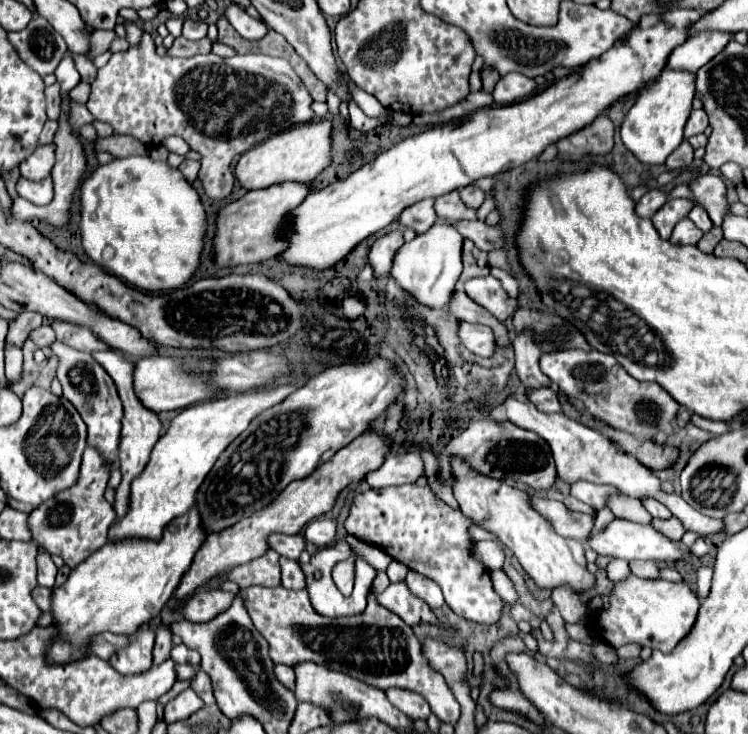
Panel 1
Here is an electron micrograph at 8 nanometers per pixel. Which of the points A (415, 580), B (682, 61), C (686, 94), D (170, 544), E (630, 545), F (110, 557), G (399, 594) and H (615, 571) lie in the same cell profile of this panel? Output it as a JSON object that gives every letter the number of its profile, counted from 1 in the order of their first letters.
{"A":1,"B":2,"C":3,"D":4,"E":5,"F":4,"G":6,"H":7}

